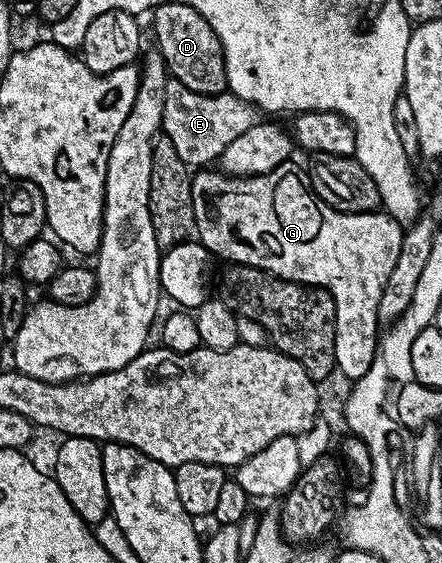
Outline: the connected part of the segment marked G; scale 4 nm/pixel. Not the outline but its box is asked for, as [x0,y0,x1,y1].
[192,164,405,380]

